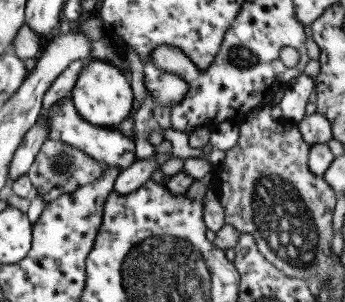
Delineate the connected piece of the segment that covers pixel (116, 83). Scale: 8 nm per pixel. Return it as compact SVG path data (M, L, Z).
M100 59L88 60L71 90L71 99L78 114L94 126L116 129L123 120L128 118L133 109L131 81L128 81L127 77L111 62Z

